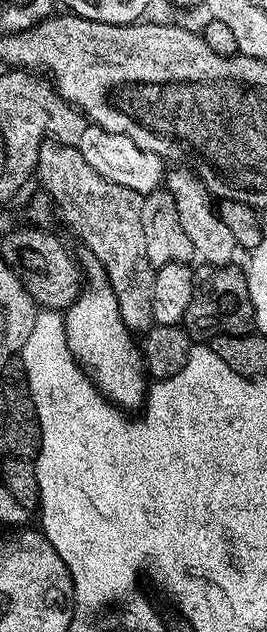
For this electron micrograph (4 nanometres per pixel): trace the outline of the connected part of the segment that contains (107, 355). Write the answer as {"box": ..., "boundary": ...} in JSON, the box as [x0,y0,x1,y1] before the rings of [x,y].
{"box":[63,254,150,409],"boundary":[[[92,254],[84,257],[84,284],[80,296],[63,312],[68,348],[106,399],[121,409],[143,408],[150,383],[146,378],[141,348],[137,340],[136,343],[132,340],[135,339],[133,332],[126,329],[122,313],[118,313],[118,297],[114,297],[114,289],[110,289],[110,281],[102,265]]]}

